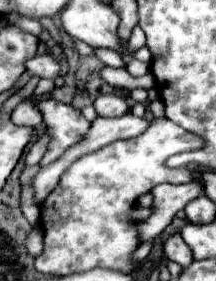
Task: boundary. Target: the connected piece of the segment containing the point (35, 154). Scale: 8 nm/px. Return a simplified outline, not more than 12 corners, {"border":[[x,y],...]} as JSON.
{"border":[[47,134],[31,146],[25,156],[25,168],[39,164],[45,148]]}

